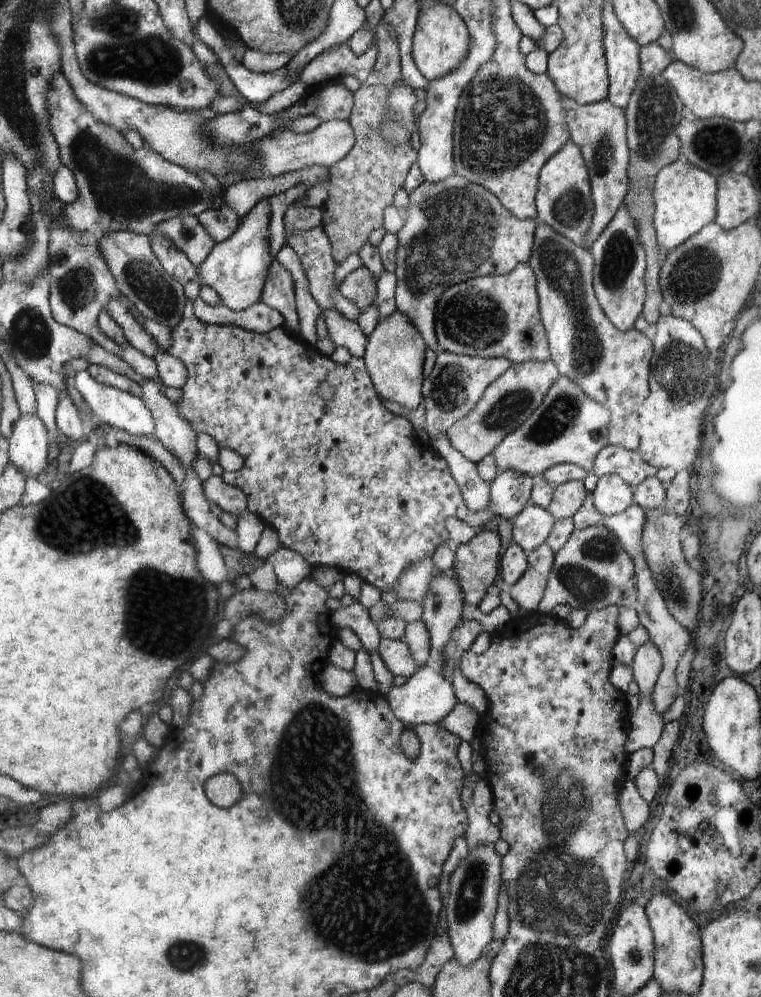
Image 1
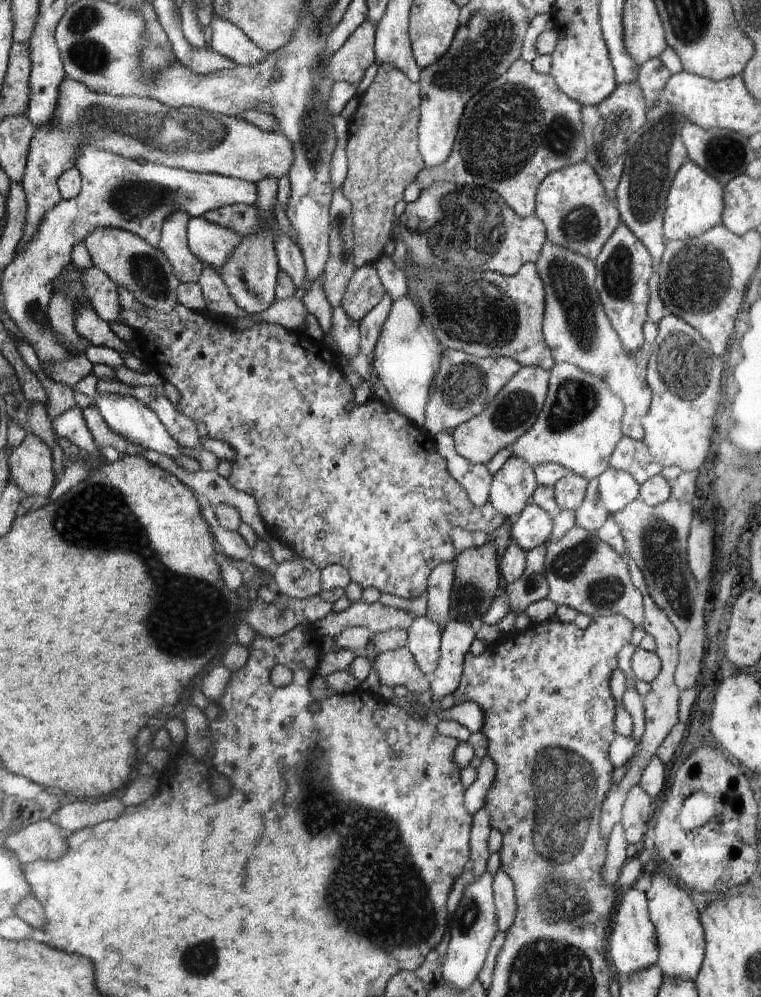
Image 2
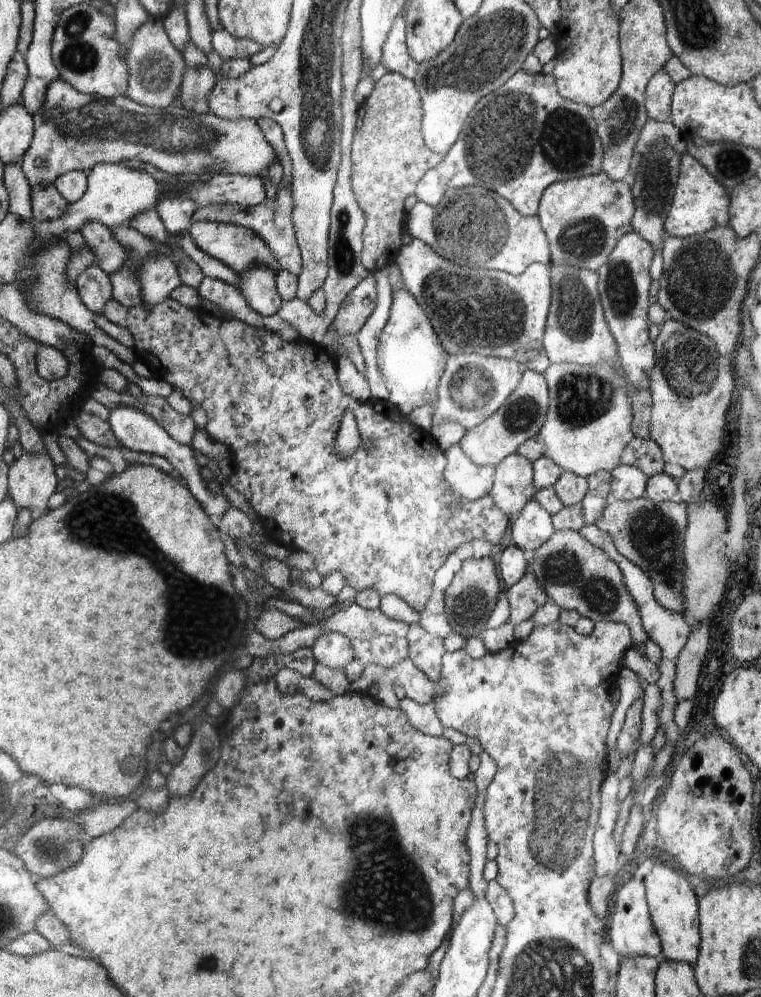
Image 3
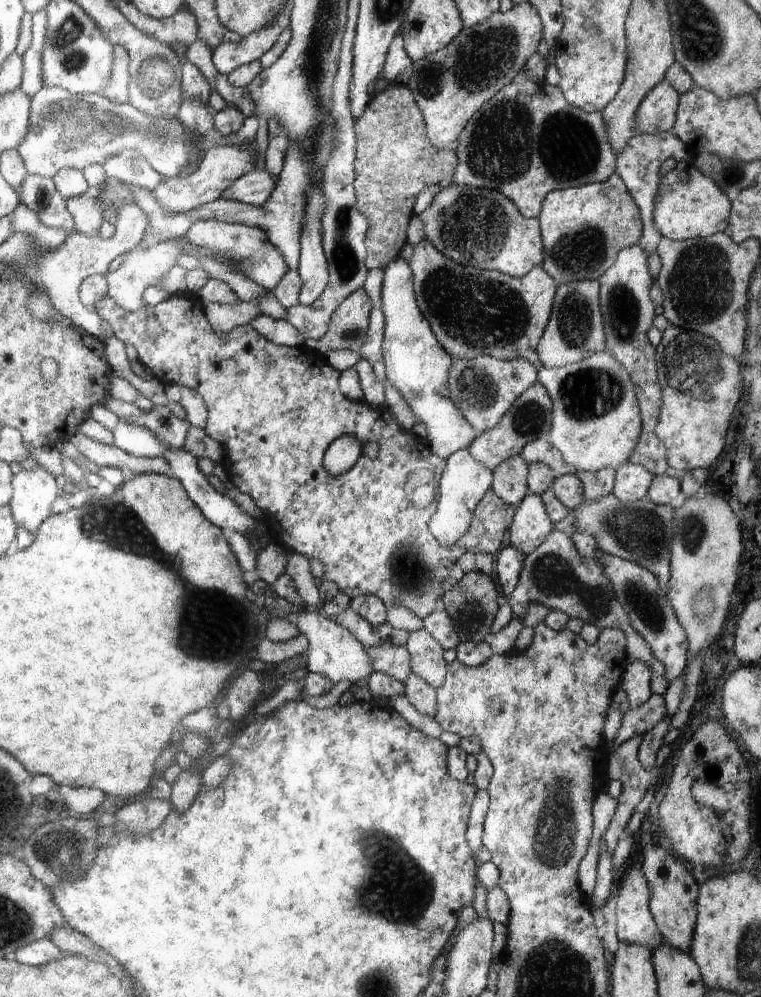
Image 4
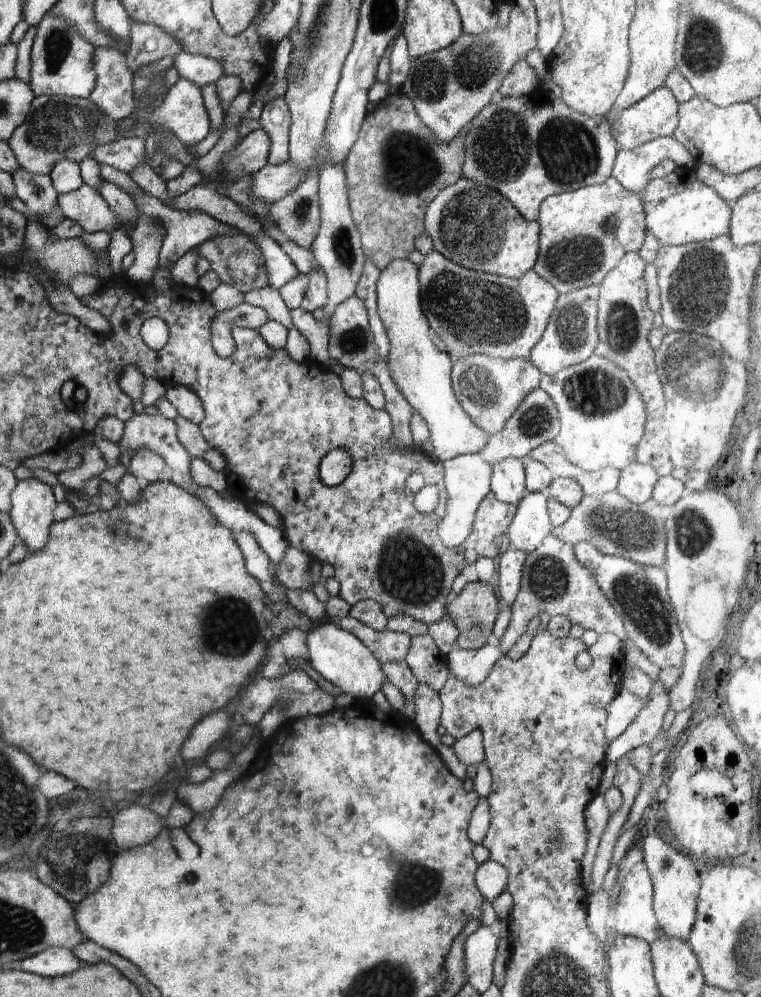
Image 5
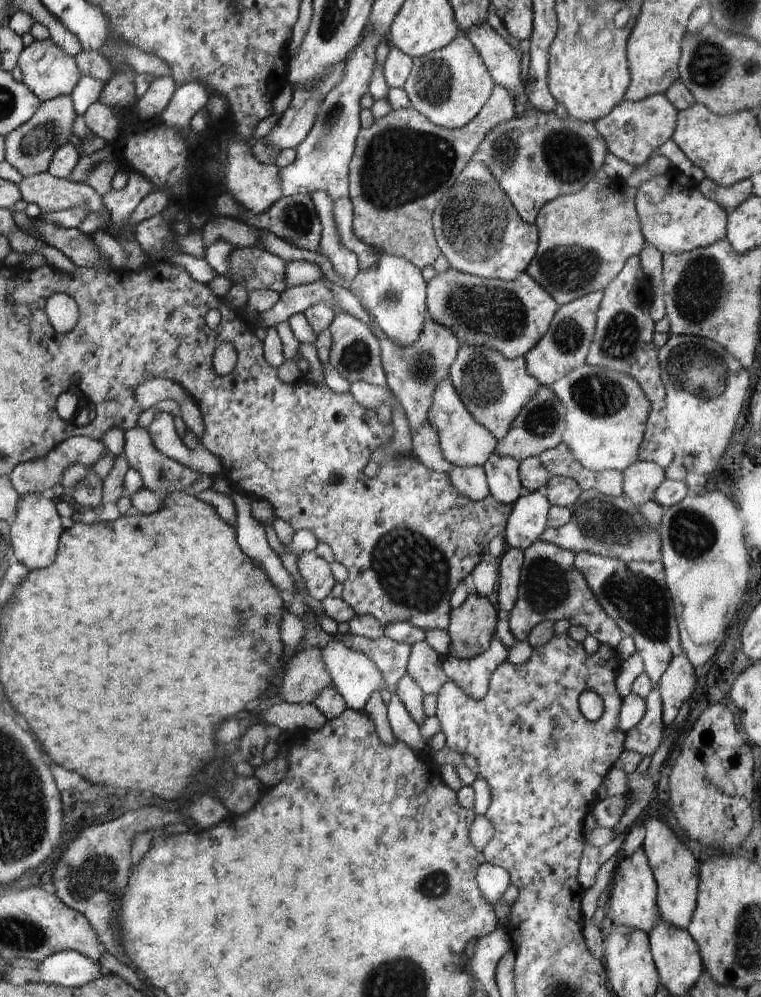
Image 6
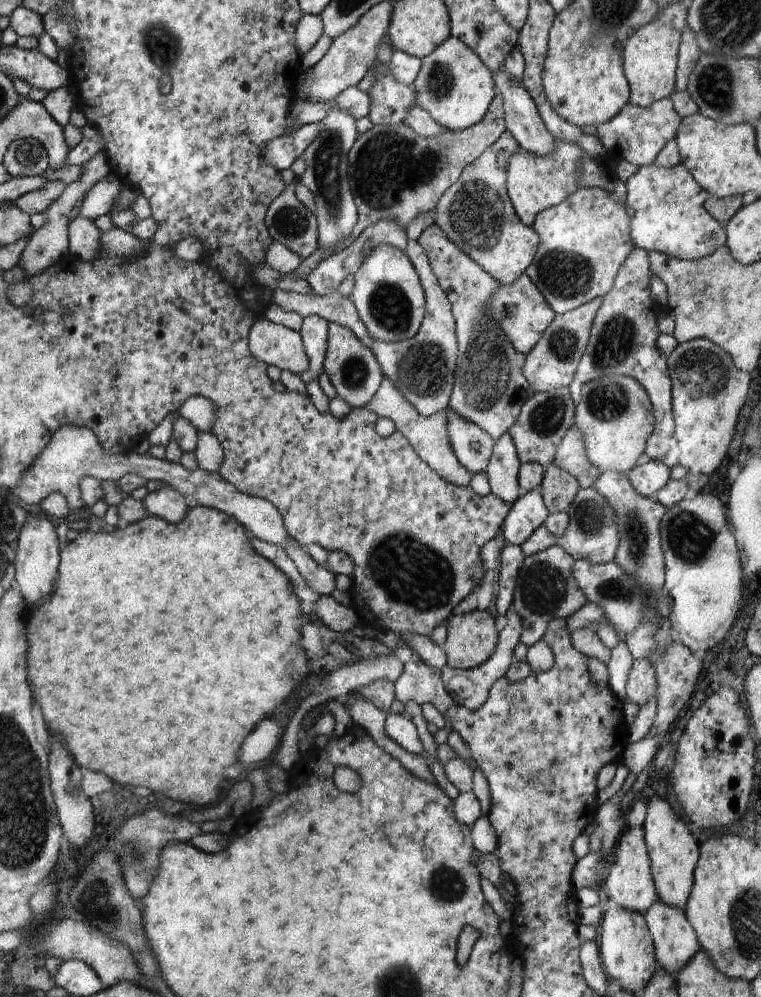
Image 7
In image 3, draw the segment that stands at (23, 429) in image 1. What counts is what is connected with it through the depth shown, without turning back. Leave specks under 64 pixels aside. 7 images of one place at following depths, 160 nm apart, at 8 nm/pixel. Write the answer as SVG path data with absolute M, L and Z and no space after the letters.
M23 454L11 466L7 480L11 499L19 512L27 510L32 514L36 510L46 510L46 502L58 486L54 464L48 455Z

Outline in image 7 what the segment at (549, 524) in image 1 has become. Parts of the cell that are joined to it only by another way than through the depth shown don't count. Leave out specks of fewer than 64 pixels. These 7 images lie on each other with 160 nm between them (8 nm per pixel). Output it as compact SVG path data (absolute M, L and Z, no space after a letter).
M539 491L523 492L514 504L510 505L503 522L502 534L508 545L521 545L547 519L548 509Z

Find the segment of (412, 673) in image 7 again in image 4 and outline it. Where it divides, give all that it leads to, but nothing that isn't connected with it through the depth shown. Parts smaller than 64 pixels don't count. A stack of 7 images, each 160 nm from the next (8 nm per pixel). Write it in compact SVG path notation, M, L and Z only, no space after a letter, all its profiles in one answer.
M424 628L419 631L410 631L407 638L406 647L409 652L409 659L411 664L411 672L416 674L418 678L425 680L430 686L435 689L444 684L444 679L447 673L448 659L443 655L444 650L440 643Z

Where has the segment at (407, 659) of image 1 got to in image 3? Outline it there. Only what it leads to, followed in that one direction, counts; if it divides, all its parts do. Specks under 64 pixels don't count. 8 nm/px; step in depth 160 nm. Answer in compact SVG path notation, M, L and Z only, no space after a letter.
M409 656L388 668L365 665L362 676L356 683L350 684L347 694L364 693L370 684L378 684L376 698L389 709L400 708L394 687L404 688L406 697L418 704L428 704L435 698L434 682L414 666Z

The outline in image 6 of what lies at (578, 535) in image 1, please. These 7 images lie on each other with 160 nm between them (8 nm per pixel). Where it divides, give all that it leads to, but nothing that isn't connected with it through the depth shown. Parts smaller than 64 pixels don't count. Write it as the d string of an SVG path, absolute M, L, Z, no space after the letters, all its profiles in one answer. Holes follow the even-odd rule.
M540 540L523 553L517 599L509 616L509 629L514 638L517 641L527 640L529 632L546 620L569 620L572 625L584 627L600 644L617 648L623 638L622 631L598 604L582 573L574 566L576 554ZM654 687L645 698L645 709L642 720L625 732L623 742L626 750L638 752L642 758L653 756L658 750L663 732L666 730L661 717L662 703L658 687Z

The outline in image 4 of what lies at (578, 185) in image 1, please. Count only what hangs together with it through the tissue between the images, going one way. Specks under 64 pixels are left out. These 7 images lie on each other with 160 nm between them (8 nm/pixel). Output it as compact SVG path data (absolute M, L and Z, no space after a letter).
M616 173L603 183L588 183L550 191L545 196L538 218L543 242L541 267L555 280L557 285L582 279L598 280L616 262L618 252L626 247L638 245L643 233L640 209L632 195L627 192L621 176Z

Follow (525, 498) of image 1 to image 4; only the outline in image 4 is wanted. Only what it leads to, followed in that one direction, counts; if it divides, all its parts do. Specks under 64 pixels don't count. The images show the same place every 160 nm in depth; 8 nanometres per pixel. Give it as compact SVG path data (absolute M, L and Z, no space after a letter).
M521 455L501 462L493 470L492 490L506 503L518 506L530 494L527 485L529 465Z

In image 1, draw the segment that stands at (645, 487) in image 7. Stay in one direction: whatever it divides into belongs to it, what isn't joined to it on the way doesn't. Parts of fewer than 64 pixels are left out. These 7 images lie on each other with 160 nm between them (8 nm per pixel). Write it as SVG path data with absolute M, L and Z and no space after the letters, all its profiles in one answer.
M607 474L597 481L593 503L604 517L614 516L633 504L633 490L618 474Z

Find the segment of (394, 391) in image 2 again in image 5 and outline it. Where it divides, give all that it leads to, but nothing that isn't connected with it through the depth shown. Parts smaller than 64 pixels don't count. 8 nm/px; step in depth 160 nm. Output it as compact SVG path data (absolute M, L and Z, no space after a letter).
M394 259L379 274L376 287L377 309L386 327L390 343L389 353L383 365L389 368L392 380L410 403L413 412L420 415L428 425L428 442L433 448L433 456L443 463L446 459L460 455L479 453L481 448L484 448L485 442L488 442L490 435L473 423L455 397L451 385L451 368L454 362L450 362L450 358L442 352L442 347L433 337L429 322L423 313L418 270L419 268L410 259Z

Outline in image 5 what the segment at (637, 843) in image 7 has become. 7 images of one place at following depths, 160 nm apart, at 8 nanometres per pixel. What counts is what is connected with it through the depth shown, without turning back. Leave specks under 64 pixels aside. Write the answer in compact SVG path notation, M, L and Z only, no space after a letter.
M643 861L630 869L624 880L616 920L620 935L645 940L649 945L663 934L653 909L653 884Z

